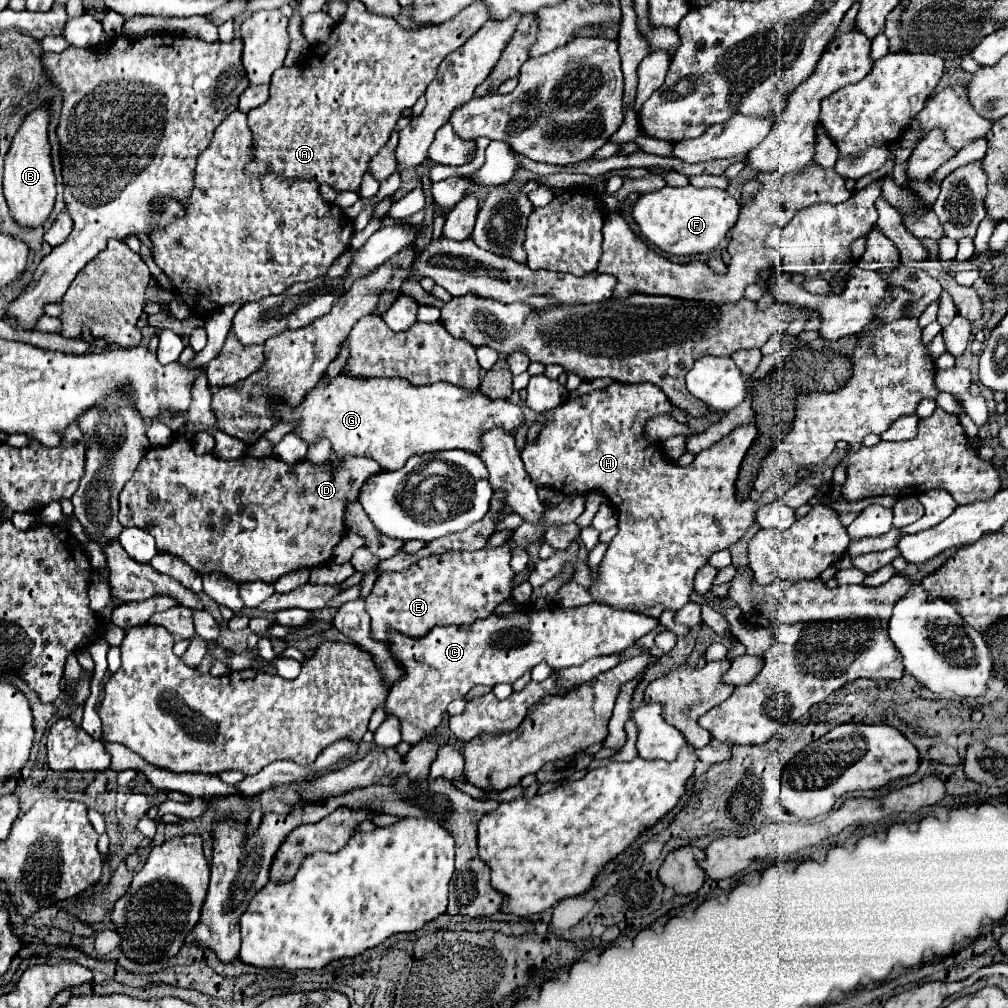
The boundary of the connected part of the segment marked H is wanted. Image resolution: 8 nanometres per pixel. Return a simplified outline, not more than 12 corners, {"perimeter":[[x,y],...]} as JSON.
{"perimeter":[[614,382],[550,410],[536,486],[598,490],[618,534],[598,602],[680,610],[738,542],[754,424],[678,466],[644,434],[672,404]]}

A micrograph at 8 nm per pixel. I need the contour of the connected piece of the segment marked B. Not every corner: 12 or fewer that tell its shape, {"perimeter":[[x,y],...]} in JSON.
{"perimeter":[[46,106],[18,128],[4,196],[20,224],[40,226],[56,198]]}

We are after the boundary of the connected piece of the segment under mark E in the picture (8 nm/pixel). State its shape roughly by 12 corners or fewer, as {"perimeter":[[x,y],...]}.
{"perimeter":[[504,544],[380,572],[372,638],[470,626],[512,596]]}

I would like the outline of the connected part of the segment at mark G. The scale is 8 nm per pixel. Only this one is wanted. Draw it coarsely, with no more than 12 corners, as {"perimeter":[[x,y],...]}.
{"perimeter":[[320,380],[280,422],[336,456],[400,470],[410,456],[480,454],[520,406],[450,382]]}

